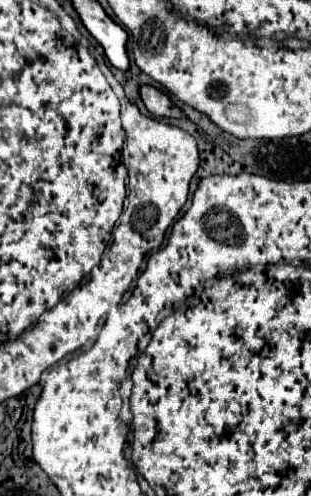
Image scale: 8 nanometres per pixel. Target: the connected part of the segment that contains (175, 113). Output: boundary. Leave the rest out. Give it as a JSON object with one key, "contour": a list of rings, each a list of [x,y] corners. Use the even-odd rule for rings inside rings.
{"contour":[[[143,85],[141,87],[141,99],[151,115],[155,117],[185,117],[185,113],[173,105],[173,101],[159,89]]]}

